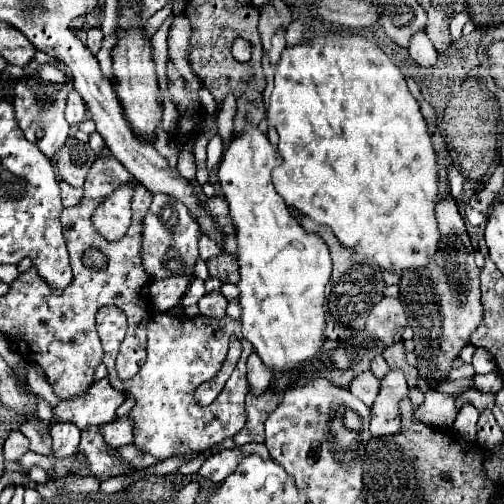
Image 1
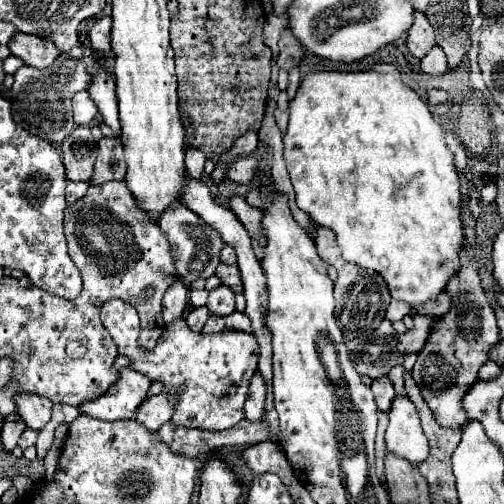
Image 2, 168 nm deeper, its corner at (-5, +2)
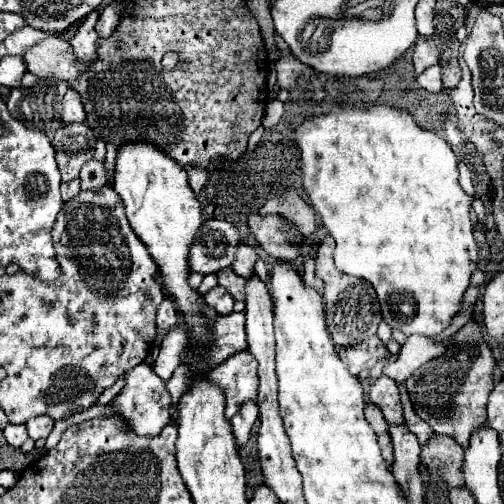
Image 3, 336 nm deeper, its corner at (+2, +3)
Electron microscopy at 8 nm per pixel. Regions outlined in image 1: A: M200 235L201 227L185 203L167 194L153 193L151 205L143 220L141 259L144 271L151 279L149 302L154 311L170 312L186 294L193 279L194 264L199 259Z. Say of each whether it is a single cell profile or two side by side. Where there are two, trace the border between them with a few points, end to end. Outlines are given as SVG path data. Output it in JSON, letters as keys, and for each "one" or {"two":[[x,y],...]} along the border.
{"A":{"two":[[191,279],[185,274],[177,274],[151,282]]}}

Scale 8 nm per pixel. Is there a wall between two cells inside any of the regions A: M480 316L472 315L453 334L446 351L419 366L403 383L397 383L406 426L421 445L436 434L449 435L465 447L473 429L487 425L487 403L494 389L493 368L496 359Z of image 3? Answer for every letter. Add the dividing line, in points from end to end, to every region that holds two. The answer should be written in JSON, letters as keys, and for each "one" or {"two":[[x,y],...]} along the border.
{"A":{"two":[[403,383],[411,406],[434,432]]}}

